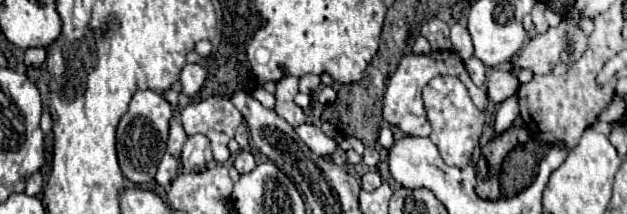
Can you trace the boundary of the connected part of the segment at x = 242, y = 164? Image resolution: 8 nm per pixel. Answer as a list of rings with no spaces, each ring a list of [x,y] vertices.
[[[240,151],[234,159],[234,167],[238,169],[238,173],[250,173],[256,167],[254,155],[250,151]]]

